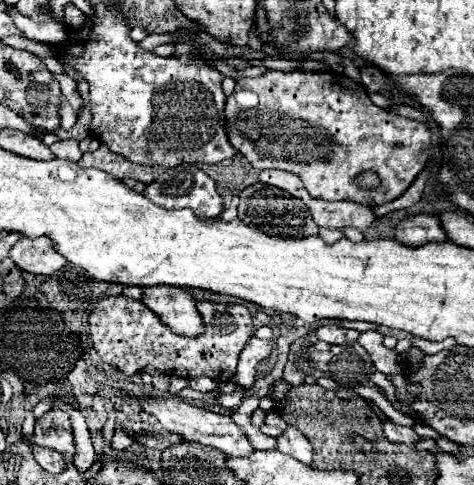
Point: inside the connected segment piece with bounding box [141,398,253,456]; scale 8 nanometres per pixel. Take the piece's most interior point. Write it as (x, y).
(219, 431)

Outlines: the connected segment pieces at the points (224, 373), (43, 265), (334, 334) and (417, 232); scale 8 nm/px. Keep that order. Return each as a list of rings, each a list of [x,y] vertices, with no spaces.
[[[105,296],[89,314],[89,334],[101,360],[125,376],[133,376],[139,368],[153,366],[157,372],[169,376],[207,376],[215,382],[231,380],[237,368],[237,358],[243,350],[243,338],[247,338],[243,336],[243,322],[239,318],[249,316],[249,312],[241,304],[217,304],[203,300],[201,316],[205,322],[203,336],[177,336],[165,328],[143,302],[127,296]]]
[[[39,236],[33,240],[21,238],[11,248],[9,256],[21,270],[31,274],[43,274],[43,276],[55,274],[67,262],[59,252],[53,252],[53,244],[49,244],[45,236]]]
[[[325,324],[325,326],[317,328],[317,336],[319,336],[319,340],[329,342],[329,344],[345,344],[345,342],[355,342],[359,332],[347,330],[341,326],[333,326],[333,324]]]
[[[417,214],[417,216],[407,216],[395,226],[393,232],[395,240],[401,242],[403,246],[417,248],[429,242],[447,242],[449,238],[445,236],[445,230],[441,228],[439,216],[431,214]]]

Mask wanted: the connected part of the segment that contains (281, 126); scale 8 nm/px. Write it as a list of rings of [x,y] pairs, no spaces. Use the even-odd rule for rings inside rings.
[[[269,70],[263,76],[239,78],[225,104],[225,122],[229,142],[255,168],[289,170],[303,180],[311,196],[323,200],[353,200],[365,206],[387,204],[411,186],[431,156],[431,134],[425,124],[375,106],[361,84],[333,72],[285,74],[279,70]],[[363,170],[377,172],[381,178],[381,188],[373,192],[357,188],[353,178]]]

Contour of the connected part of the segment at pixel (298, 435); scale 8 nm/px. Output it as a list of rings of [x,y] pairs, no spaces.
[[[287,426],[287,430],[277,438],[277,450],[287,456],[293,456],[295,460],[303,462],[305,466],[311,466],[311,462],[313,462],[311,442],[303,436],[303,432],[299,428]]]

